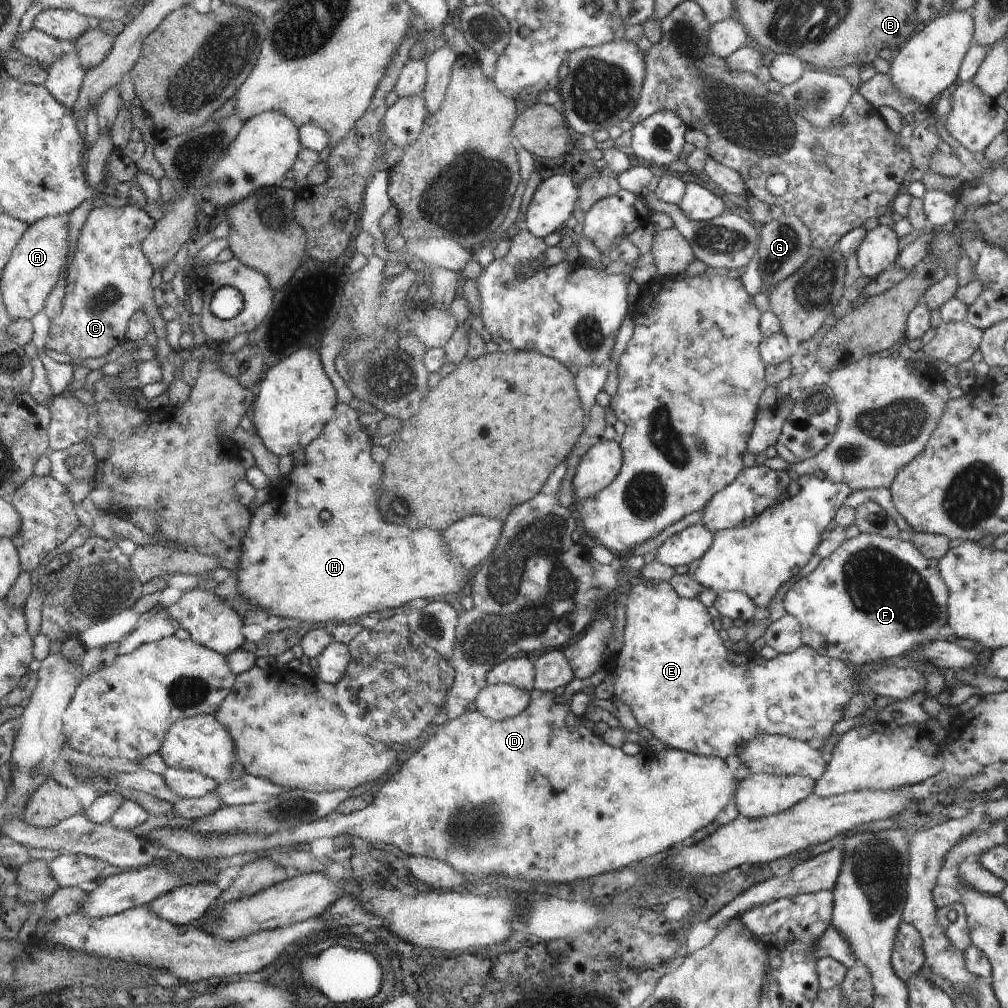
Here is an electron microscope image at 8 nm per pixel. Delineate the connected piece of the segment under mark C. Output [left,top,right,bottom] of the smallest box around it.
[45,205,166,360]

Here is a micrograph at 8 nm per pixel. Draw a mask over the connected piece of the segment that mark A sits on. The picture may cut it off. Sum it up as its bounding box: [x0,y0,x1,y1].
[3,215,70,319]

